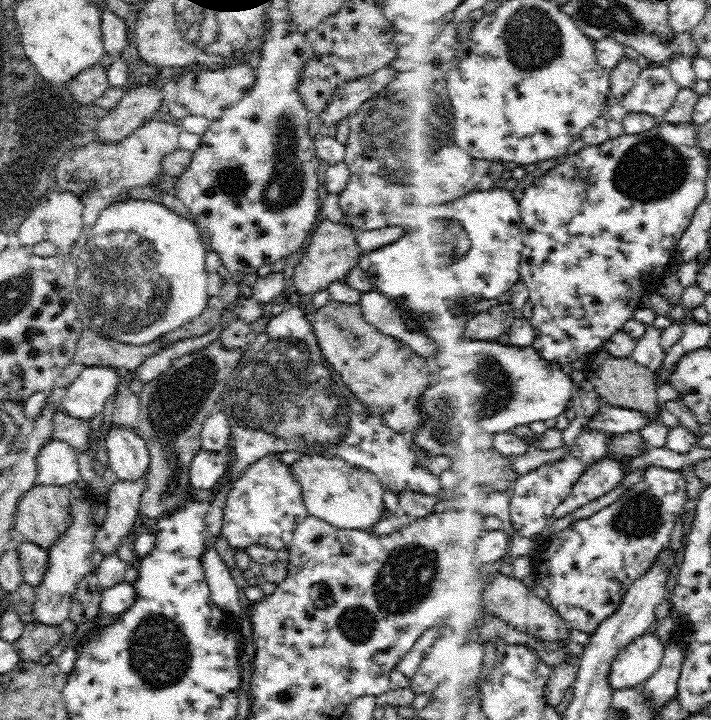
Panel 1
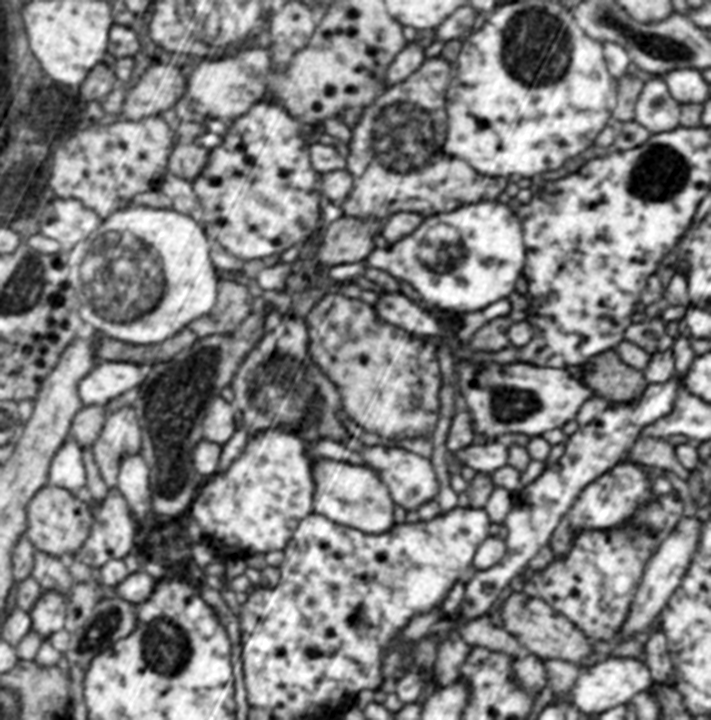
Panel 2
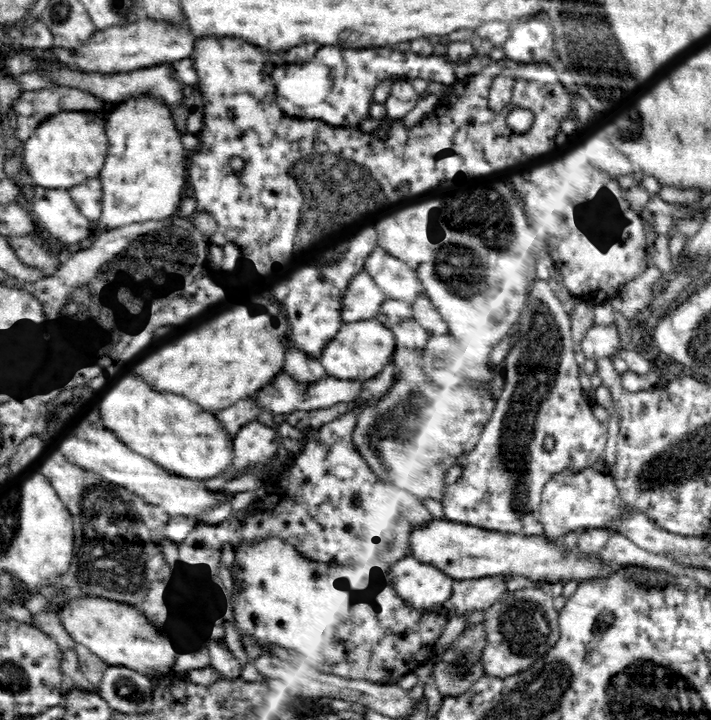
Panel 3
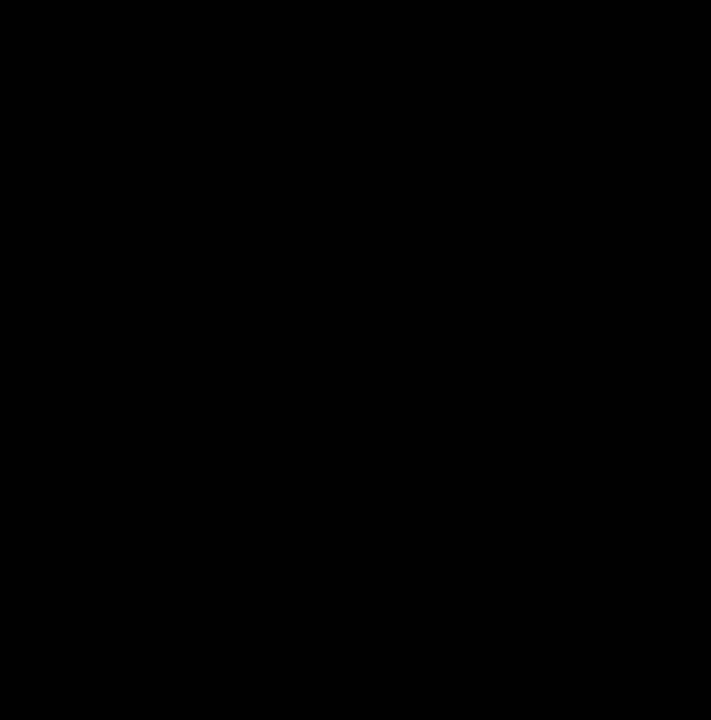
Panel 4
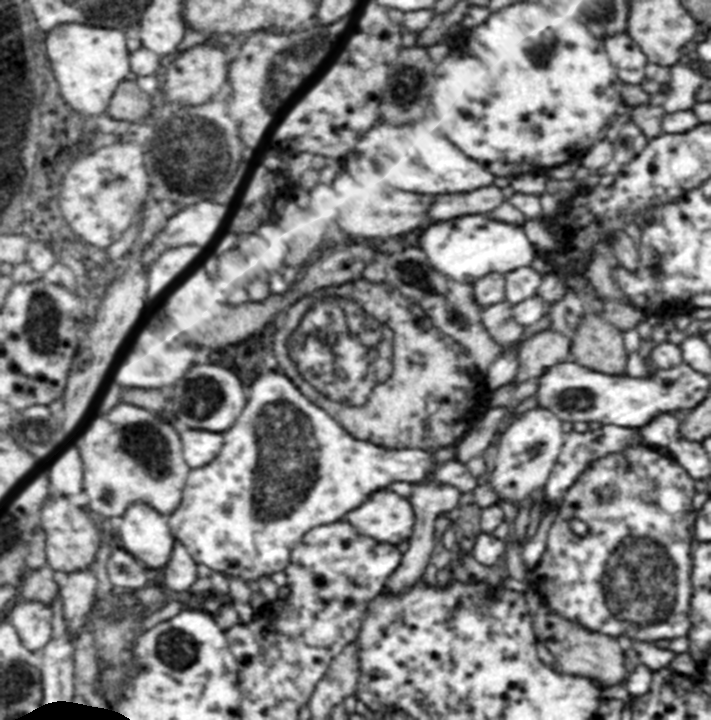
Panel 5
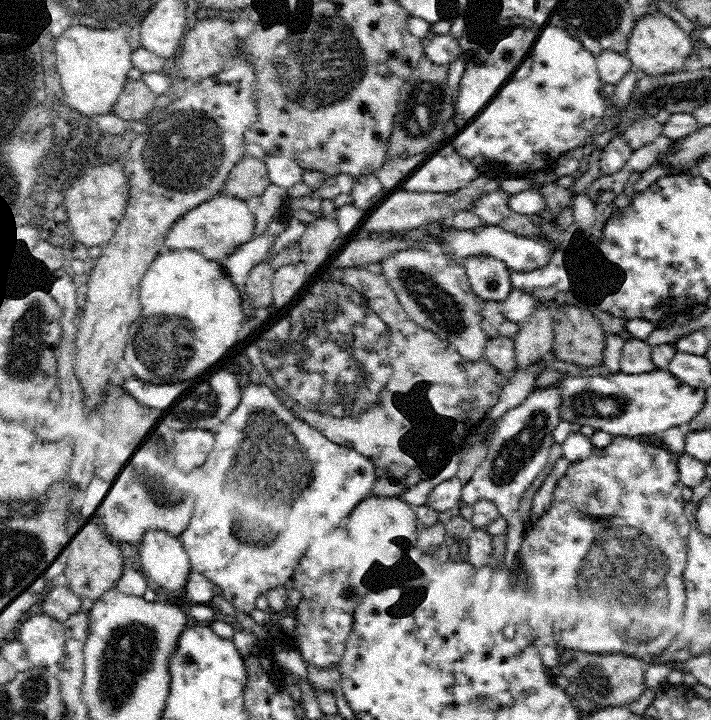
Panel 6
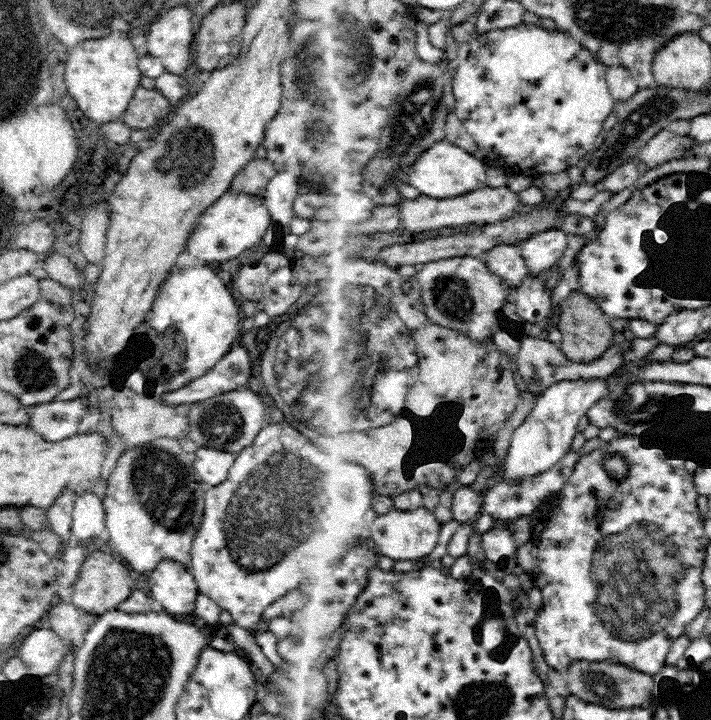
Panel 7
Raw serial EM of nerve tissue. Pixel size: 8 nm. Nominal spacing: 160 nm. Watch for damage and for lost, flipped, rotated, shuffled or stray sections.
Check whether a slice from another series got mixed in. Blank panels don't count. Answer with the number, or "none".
3

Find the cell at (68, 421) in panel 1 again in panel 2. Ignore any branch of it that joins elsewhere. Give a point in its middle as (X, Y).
(87, 424)

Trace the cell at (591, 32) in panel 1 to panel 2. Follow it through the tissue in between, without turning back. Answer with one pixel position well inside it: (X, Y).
(655, 48)

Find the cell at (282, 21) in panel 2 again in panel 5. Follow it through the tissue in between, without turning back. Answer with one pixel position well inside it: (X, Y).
(340, 2)

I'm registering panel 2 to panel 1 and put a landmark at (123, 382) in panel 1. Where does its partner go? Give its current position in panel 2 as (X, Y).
(123, 375)

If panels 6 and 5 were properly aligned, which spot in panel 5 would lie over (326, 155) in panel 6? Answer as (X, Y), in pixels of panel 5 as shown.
(306, 142)

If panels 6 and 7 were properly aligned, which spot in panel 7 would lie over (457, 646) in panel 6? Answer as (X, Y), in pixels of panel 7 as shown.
(454, 641)

